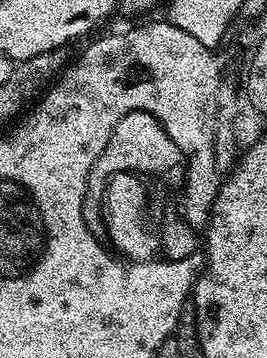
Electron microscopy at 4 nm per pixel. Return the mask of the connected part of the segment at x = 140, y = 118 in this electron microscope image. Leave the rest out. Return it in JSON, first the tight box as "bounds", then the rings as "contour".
{"bounds":[82,111,187,230],"contour":[[[131,111],[124,115],[111,132],[111,137],[105,143],[104,149],[94,160],[94,178],[91,187],[86,189],[85,201],[82,203],[83,218],[89,230],[102,230],[100,217],[100,193],[105,180],[113,172],[122,169],[141,169],[142,171],[167,170],[175,172],[184,167],[187,160],[185,150],[176,145],[175,140],[167,134],[158,118],[149,111]]]}

